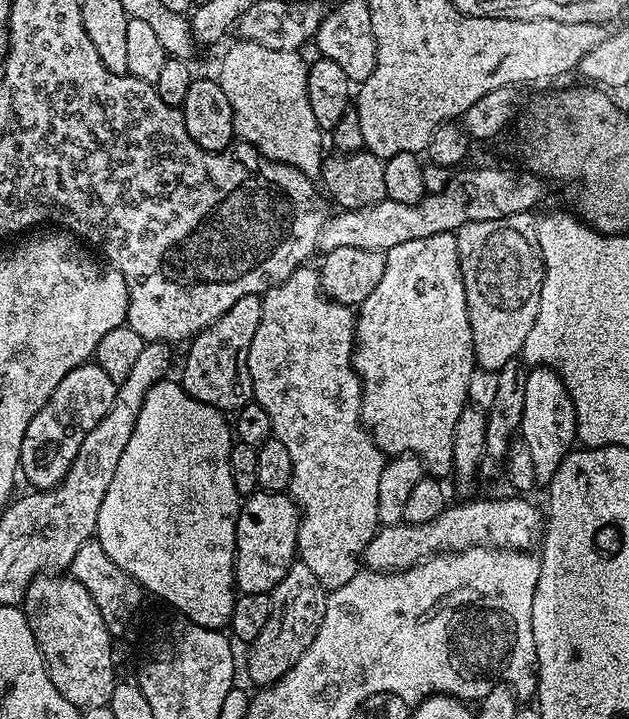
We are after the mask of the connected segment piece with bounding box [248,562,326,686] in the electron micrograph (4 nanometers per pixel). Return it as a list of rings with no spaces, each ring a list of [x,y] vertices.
[[[293,562],[270,595],[270,622],[266,622],[258,638],[250,641],[249,648],[252,649],[248,652],[248,676],[256,686],[277,684],[292,669],[294,662],[306,654],[310,642],[314,642],[314,634],[318,634],[324,617],[326,589],[320,585],[318,578],[314,578],[314,574],[310,574],[310,566]]]

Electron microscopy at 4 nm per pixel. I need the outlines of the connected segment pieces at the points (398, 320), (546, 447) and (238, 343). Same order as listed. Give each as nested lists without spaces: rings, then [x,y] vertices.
[[[453,233],[434,234],[434,238],[417,238],[414,242],[402,242],[394,246],[386,253],[386,270],[374,286],[370,298],[366,298],[358,306],[356,317],[356,342],[352,353],[352,364],[356,367],[356,373],[360,375],[360,423],[368,430],[369,436],[378,445],[385,457],[419,456],[424,463],[427,475],[432,478],[444,478],[452,472],[452,447],[454,446],[454,426],[458,426],[458,418],[462,410],[468,404],[468,391],[470,390],[470,374],[477,370],[476,355],[474,354],[474,342],[470,334],[470,318],[466,306],[466,294],[464,293],[464,279],[460,273],[460,259],[458,258],[458,246]]]
[[[533,367],[526,378],[526,406],[522,410],[518,436],[529,451],[536,482],[540,486],[552,481],[558,466],[562,466],[577,443],[576,411],[572,406],[572,397],[559,376],[543,367]]]
[[[260,296],[238,298],[222,318],[215,320],[192,337],[187,345],[188,357],[184,360],[184,373],[178,376],[184,391],[192,400],[219,408],[225,414],[235,413],[242,405],[253,399],[250,378],[250,342],[262,322],[262,299]]]

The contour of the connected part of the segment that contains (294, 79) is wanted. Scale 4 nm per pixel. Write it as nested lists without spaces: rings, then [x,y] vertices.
[[[239,42],[224,56],[218,83],[230,98],[235,135],[253,144],[262,156],[277,164],[294,166],[309,178],[321,175],[326,159],[320,141],[322,129],[314,118],[308,97],[308,70],[299,51],[272,50],[261,44]]]

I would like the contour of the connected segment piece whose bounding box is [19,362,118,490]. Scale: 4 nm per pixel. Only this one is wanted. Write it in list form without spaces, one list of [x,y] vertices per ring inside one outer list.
[[[79,364],[50,394],[50,398],[30,418],[30,426],[26,426],[26,438],[22,438],[22,454],[20,455],[19,471],[32,483],[36,490],[56,488],[66,478],[78,450],[82,446],[82,438],[106,418],[106,414],[112,409],[112,403],[116,397],[117,385],[95,364]]]

